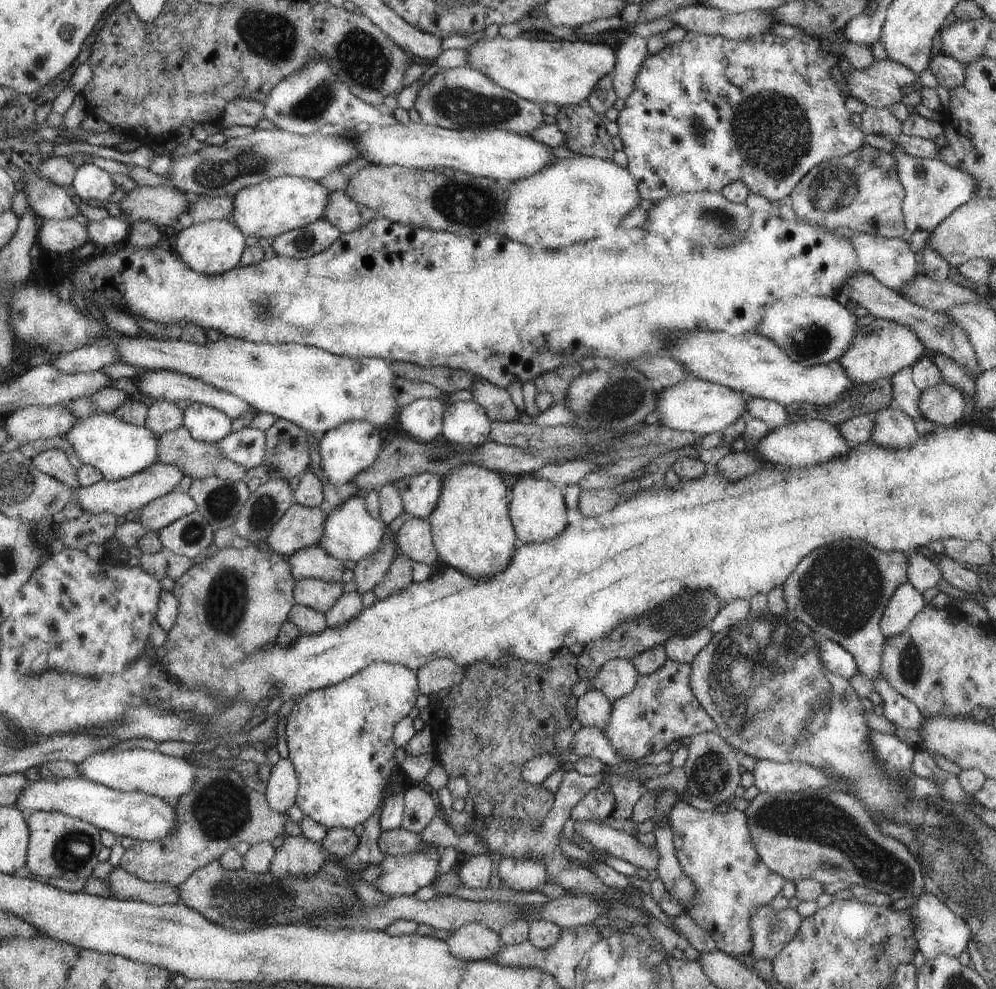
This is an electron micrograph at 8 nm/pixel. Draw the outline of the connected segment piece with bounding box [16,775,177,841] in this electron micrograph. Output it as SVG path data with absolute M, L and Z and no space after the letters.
M81 775L64 780L45 780L31 782L16 804L26 814L33 812L64 812L72 818L80 818L98 826L100 830L108 830L117 838L128 836L136 841L155 841L162 839L173 831L177 823L177 812L174 803L150 796L144 792L122 792L108 788L103 784L86 780Z

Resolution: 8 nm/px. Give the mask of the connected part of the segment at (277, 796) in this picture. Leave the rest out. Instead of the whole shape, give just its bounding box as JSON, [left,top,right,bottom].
[265,758,298,813]

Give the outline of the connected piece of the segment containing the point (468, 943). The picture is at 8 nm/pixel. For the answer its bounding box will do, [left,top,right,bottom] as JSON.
[445,922,503,961]

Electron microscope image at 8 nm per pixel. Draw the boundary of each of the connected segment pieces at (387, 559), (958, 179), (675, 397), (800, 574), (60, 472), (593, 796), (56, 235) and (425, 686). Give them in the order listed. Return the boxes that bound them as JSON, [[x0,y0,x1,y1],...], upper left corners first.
[[353,525,397,595],[865,135,976,234],[656,376,753,438],[785,540,909,680],[35,449,82,488],[572,788,616,822],[36,219,90,257],[417,658,466,696]]

